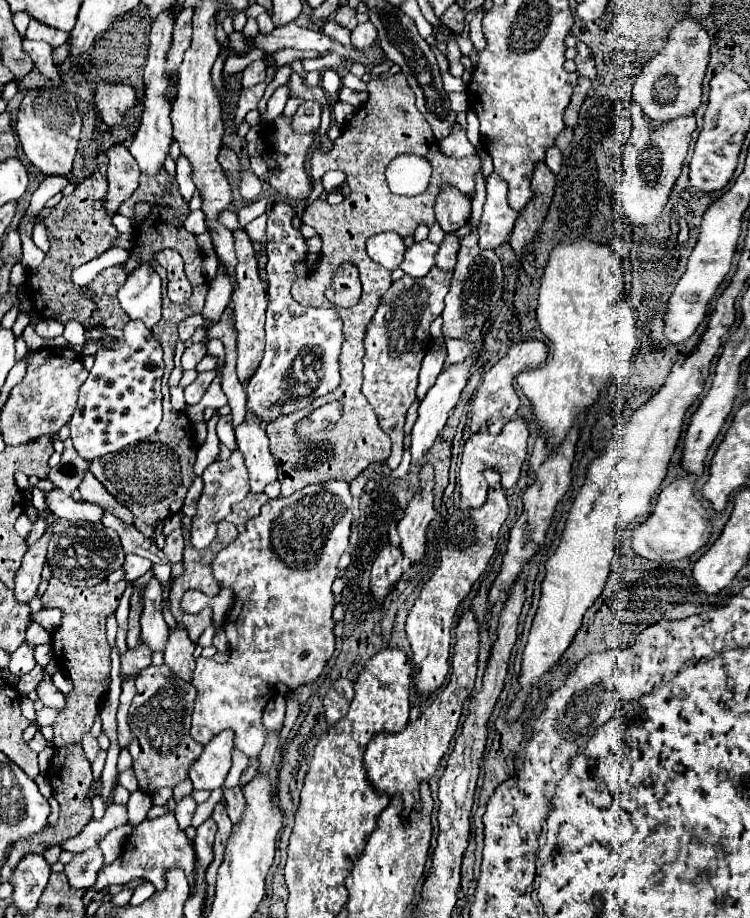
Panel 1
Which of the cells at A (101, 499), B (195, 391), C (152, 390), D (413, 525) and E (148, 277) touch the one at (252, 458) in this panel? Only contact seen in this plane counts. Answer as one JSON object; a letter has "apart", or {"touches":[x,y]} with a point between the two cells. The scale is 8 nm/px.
{"A":"apart","B":"apart","C":"apart","D":"apart","E":"apart"}

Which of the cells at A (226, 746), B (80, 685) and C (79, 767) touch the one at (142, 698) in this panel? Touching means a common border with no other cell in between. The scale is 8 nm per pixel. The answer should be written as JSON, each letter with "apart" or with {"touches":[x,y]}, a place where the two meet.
{"A":{"touches":[194,761]},"B":"apart","C":"apart"}

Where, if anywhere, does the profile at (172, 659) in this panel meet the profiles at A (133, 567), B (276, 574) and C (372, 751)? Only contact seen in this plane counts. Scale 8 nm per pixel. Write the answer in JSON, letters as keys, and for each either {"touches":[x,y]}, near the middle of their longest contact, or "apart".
{"A":"apart","B":{"touches":[193,670]},"C":"apart"}

